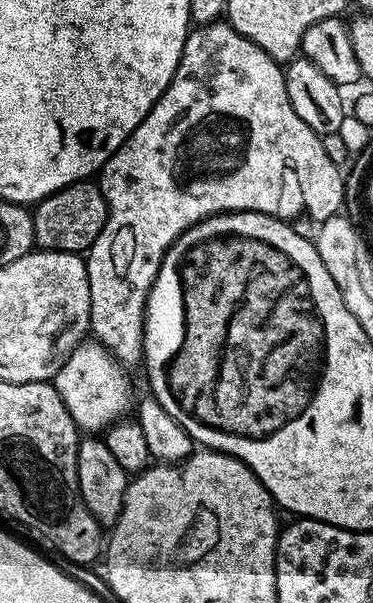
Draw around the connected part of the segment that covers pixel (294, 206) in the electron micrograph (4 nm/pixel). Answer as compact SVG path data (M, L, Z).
M226 20L211 21L207 25L192 28L183 44L183 54L177 63L177 71L169 83L169 87L157 99L157 103L145 115L145 119L131 132L127 142L103 164L101 176L97 184L103 191L107 201L107 222L103 224L101 235L93 242L85 254L87 274L89 275L89 295L91 296L91 327L94 340L110 349L116 361L124 367L138 366L143 360L143 313L147 310L147 296L157 279L157 271L163 262L167 248L198 221L207 217L216 217L219 213L267 213L270 217L292 219L304 209L315 223L336 216L343 205L343 177L340 166L325 155L323 139L312 131L293 111L293 103L289 103L289 95L285 87L285 69L280 62L274 61L257 43L245 39L238 31L227 24Z

